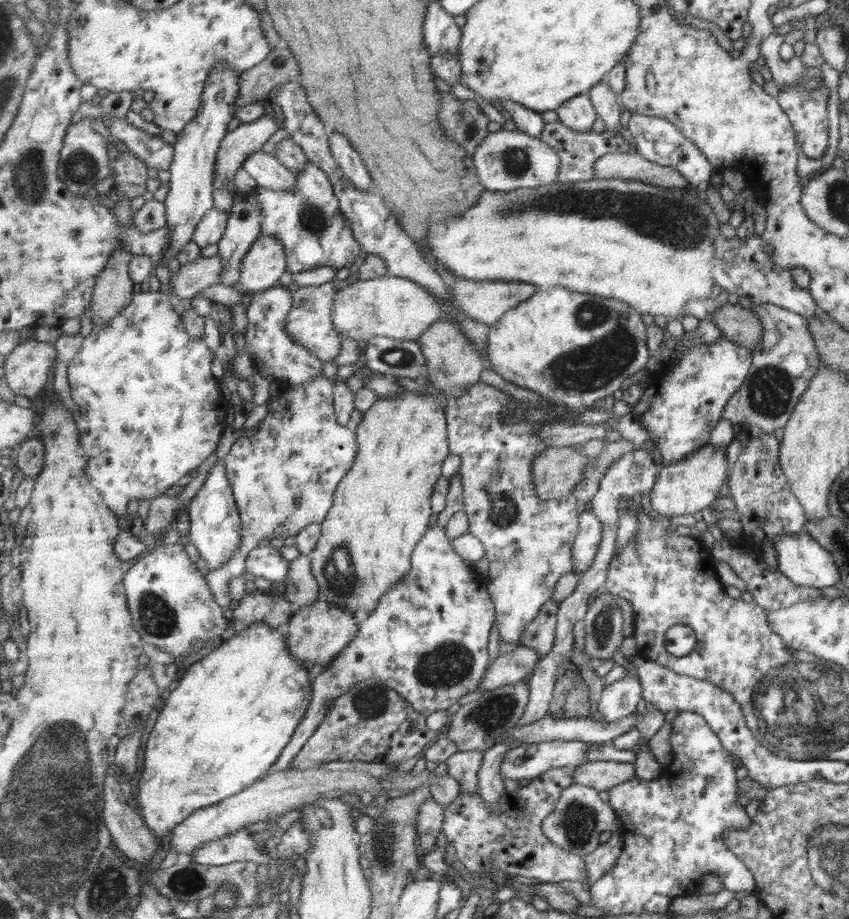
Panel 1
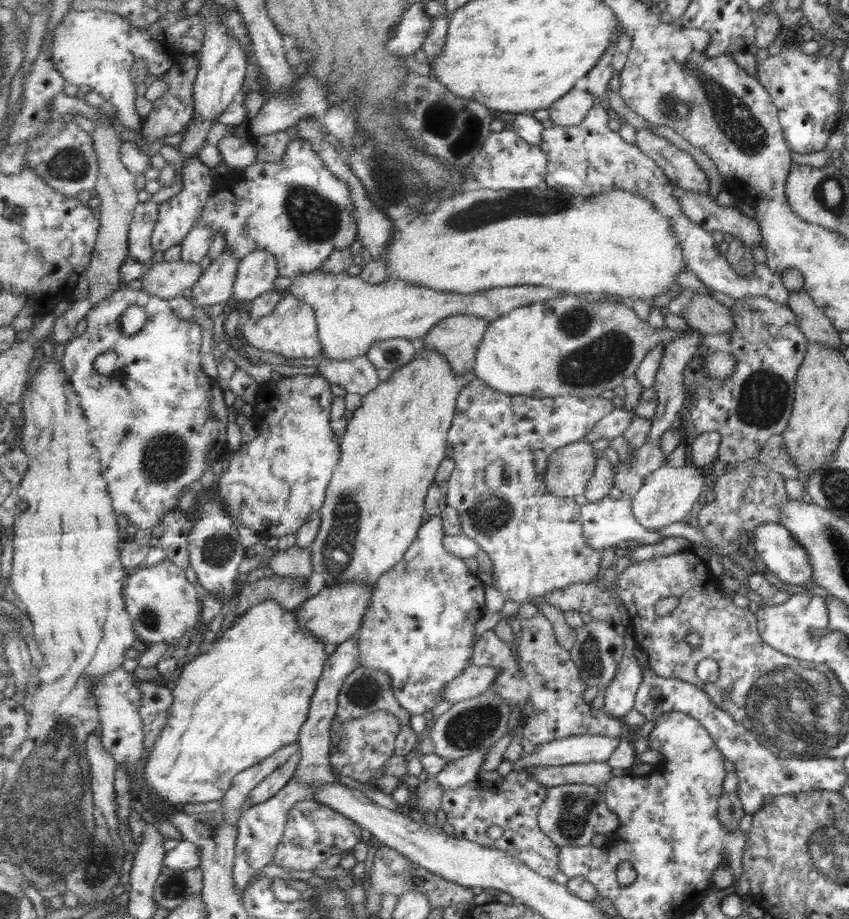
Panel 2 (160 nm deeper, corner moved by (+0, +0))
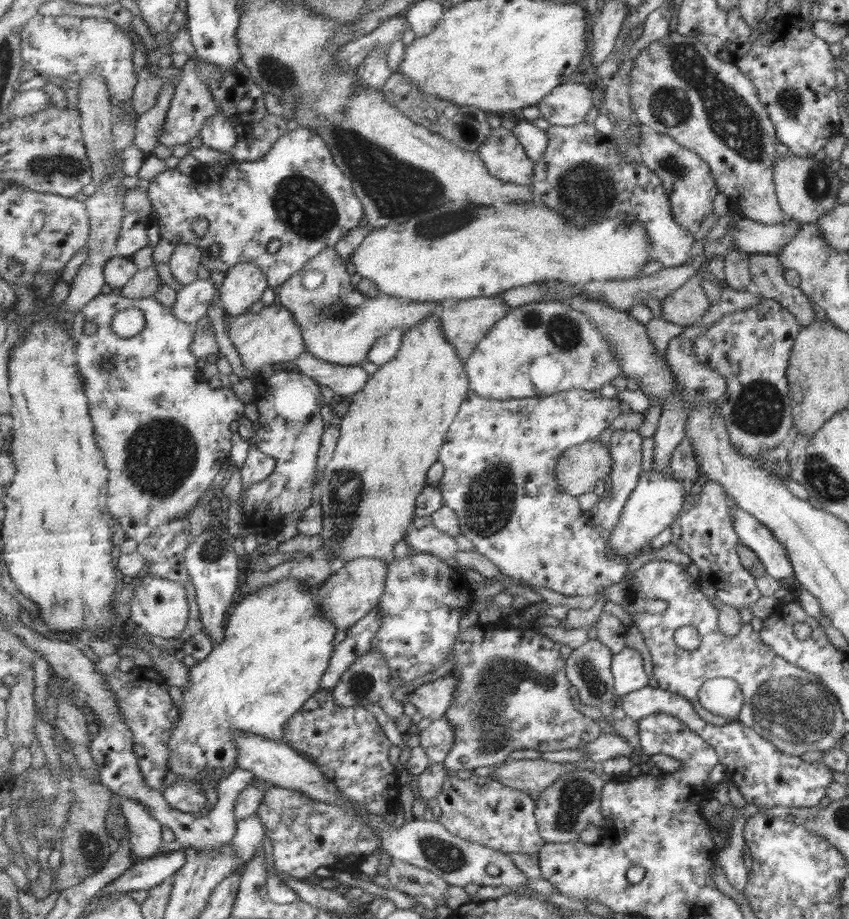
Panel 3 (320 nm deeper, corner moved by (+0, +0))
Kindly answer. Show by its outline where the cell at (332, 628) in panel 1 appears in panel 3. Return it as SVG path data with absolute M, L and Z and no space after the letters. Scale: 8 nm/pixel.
M361 557L354 558L333 573L325 584L317 590L317 600L324 618L334 622L339 630L349 630L379 606L386 589L388 564L383 559Z

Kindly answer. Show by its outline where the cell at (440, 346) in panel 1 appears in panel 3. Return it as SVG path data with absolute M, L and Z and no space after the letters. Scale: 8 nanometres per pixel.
M498 296L461 300L448 299L441 301L441 306L437 310L447 340L455 347L455 350L458 350L459 358L463 359L464 363L474 354L474 350L487 337L487 334L509 313L511 313L510 307Z

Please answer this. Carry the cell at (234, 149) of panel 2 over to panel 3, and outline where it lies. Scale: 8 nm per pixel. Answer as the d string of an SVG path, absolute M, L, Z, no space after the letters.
M215 115L206 125L202 126L198 134L205 145L228 153L235 148L239 140L238 131L226 115Z

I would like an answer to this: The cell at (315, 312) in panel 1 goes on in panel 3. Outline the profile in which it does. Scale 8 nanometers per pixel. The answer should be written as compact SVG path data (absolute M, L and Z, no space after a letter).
M279 300L272 306L265 306L258 313L247 312L235 316L228 328L228 336L238 351L244 369L251 373L259 374L261 369L271 365L295 361L301 354L308 352L306 336L303 335L299 320L295 319L295 312L289 311Z

